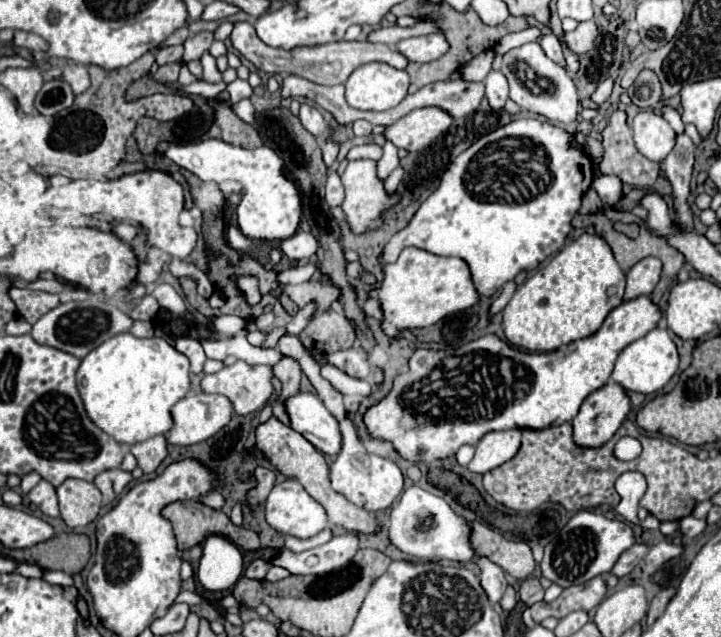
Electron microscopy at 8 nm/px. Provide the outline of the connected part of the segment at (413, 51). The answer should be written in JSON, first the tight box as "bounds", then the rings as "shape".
{"bounds":[394,34,448,62],"shape":[[[426,34],[408,40],[400,40],[394,46],[400,54],[404,54],[410,62],[432,62],[438,60],[446,50],[448,42],[442,34]]]}

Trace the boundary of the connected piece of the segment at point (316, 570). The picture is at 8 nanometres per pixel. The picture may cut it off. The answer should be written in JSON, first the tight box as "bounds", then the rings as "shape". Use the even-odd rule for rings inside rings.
{"bounds":[272,532,358,576],"shape":[[[344,532],[340,536],[334,536],[328,544],[322,544],[312,550],[304,550],[300,554],[282,548],[278,556],[272,560],[272,564],[282,566],[298,576],[304,574],[322,576],[338,568],[344,568],[354,558],[356,550],[358,550],[358,534]]]}

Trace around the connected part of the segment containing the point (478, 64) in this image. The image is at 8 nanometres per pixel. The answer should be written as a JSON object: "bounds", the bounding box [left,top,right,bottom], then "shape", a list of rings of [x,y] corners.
{"bounds":[460,50,494,82],"shape":[[[492,50],[478,54],[474,60],[470,60],[470,64],[460,68],[460,78],[468,82],[482,82],[486,74],[492,70],[492,60],[494,60]]]}

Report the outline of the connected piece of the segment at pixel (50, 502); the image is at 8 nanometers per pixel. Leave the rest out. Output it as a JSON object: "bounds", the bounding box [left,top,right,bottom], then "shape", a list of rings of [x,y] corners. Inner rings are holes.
{"bounds":[28,480,60,516],"shape":[[[40,480],[30,492],[28,492],[28,498],[32,504],[36,504],[42,514],[46,516],[60,516],[60,510],[58,510],[58,498],[56,498],[56,488],[46,482],[46,480]]]}

